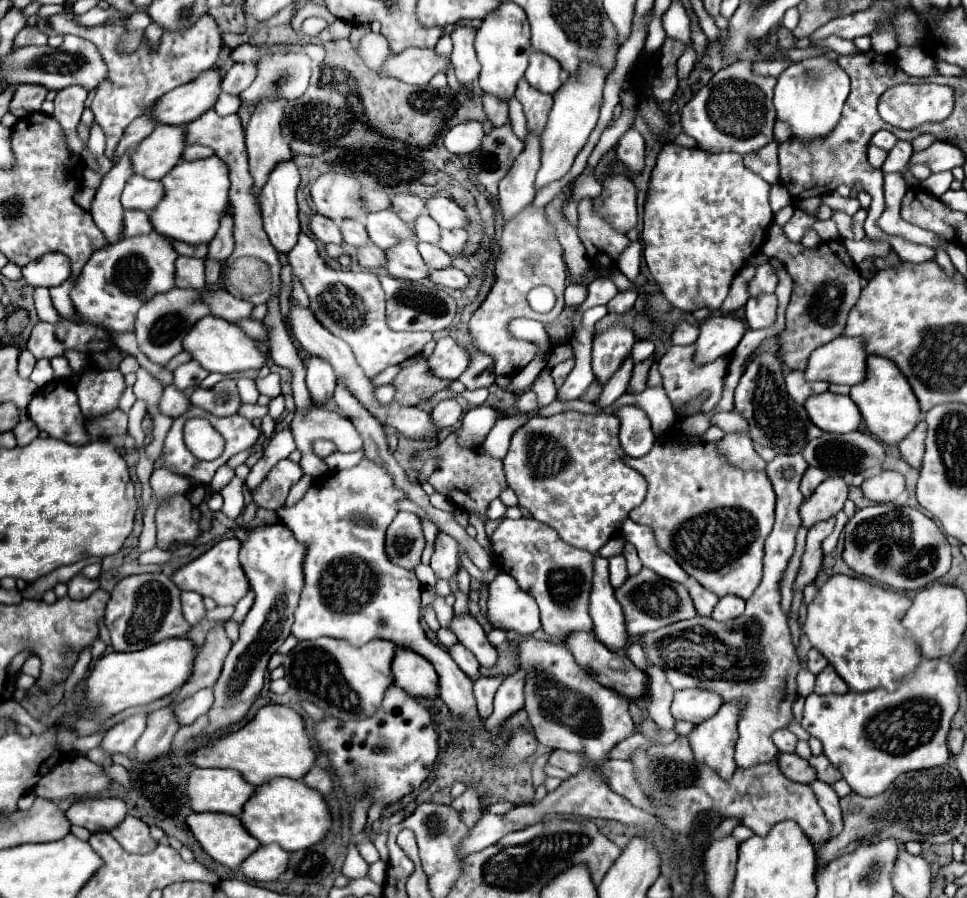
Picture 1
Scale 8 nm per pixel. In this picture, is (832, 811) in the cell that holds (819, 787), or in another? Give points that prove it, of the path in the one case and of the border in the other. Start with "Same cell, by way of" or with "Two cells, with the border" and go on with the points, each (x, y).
Same cell, by way of (825, 799)

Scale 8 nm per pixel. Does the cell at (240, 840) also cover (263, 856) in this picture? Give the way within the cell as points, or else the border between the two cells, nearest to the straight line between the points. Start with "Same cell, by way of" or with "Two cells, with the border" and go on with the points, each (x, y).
Two cells, with the border (239, 868), (239, 866), (242, 864), (242, 861), (246, 859), (248, 855), (251, 855), (260, 846)

